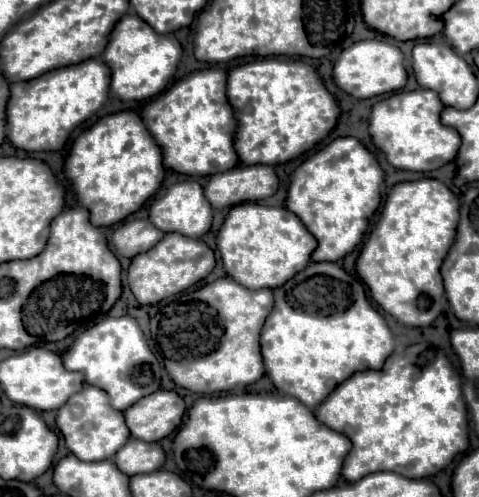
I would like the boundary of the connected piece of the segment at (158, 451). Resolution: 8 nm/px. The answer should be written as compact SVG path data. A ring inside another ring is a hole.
M130 438L114 456L118 468L128 476L156 472L162 468L164 460L166 460L166 452L158 442L148 444L136 438Z

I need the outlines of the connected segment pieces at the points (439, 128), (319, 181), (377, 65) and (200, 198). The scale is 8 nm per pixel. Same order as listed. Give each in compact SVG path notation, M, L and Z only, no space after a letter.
M418 88L414 92L396 92L386 100L374 104L370 114L370 134L374 144L386 154L394 168L430 172L452 162L460 148L460 134L440 122L444 104L434 90Z
M350 136L336 138L334 142L330 142L326 148L322 148L320 152L316 152L308 160L304 160L294 170L292 182L288 188L286 208L290 208L290 212L294 212L318 240L318 248L312 256L314 262L322 262L322 260L336 262L336 260L344 258L346 254L350 254L362 242L369 222L382 202L380 186L383 183L384 172L378 164L378 158L360 140L350 138Z
M362 40L342 50L336 66L334 66L336 84L352 94L354 98L372 98L400 90L406 86L408 72L404 68L404 54L398 46L392 46L382 40Z
M196 180L178 182L150 206L150 222L162 232L180 232L190 238L202 238L212 226L212 206Z

